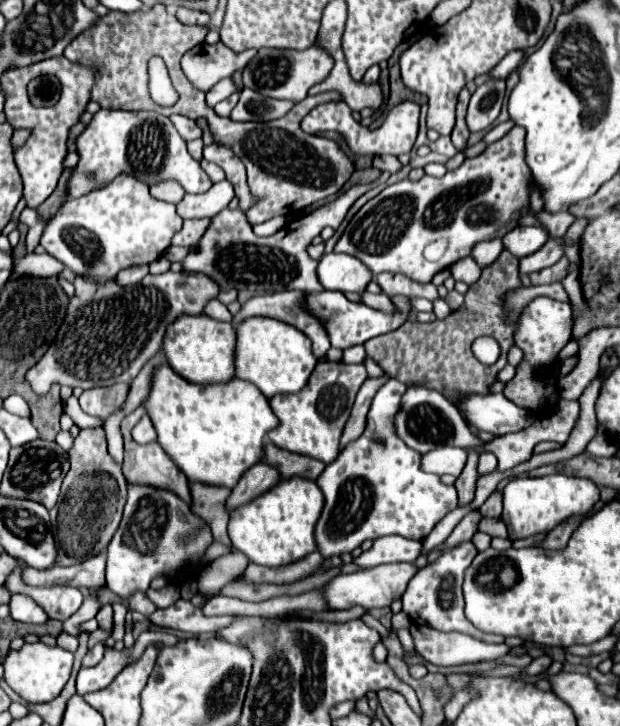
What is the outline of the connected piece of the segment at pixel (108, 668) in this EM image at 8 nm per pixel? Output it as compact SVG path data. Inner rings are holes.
M144 631L134 647L130 651L114 651L112 647L106 647L106 653L104 653L104 659L96 665L96 667L82 667L80 673L78 673L78 679L76 679L76 691L78 695L86 695L86 693L92 693L92 691L100 691L100 689L106 689L106 685L110 685L116 675L132 661L136 661L144 649L150 645L150 643L162 643L166 647L170 645L176 645L176 637L170 635L170 633L162 633L162 631Z

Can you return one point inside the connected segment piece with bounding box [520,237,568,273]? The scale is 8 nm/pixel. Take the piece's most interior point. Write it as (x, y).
(554, 249)

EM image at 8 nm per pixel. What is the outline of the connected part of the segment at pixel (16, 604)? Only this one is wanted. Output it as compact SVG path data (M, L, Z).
M12 595L10 599L10 617L20 623L42 625L48 621L48 615L26 595Z

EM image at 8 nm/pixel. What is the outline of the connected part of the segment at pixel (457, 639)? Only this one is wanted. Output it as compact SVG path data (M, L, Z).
M414 625L410 633L414 637L416 651L428 663L442 665L442 667L494 661L512 651L512 647L508 647L506 643L502 645L484 643L464 633L440 633L424 625Z

